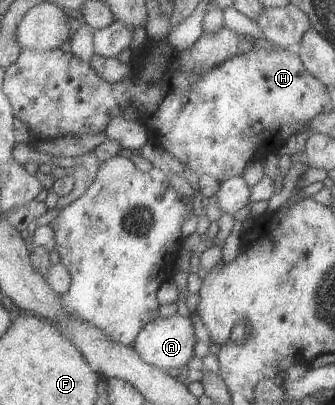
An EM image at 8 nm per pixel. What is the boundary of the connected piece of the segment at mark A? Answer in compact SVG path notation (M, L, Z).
M173 313L169 318L158 318L147 324L146 328L137 336L134 343L135 351L147 362L158 368L169 370L169 368L180 368L181 370L189 364L196 356L197 330L193 324L193 316L181 316Z

